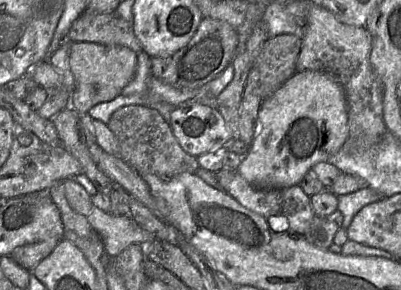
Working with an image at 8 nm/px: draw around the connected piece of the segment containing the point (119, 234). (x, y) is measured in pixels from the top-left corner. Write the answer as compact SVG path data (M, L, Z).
M95 206L86 217L102 238L105 252L109 257L115 257L131 244L150 244L157 239L132 218L114 215Z

